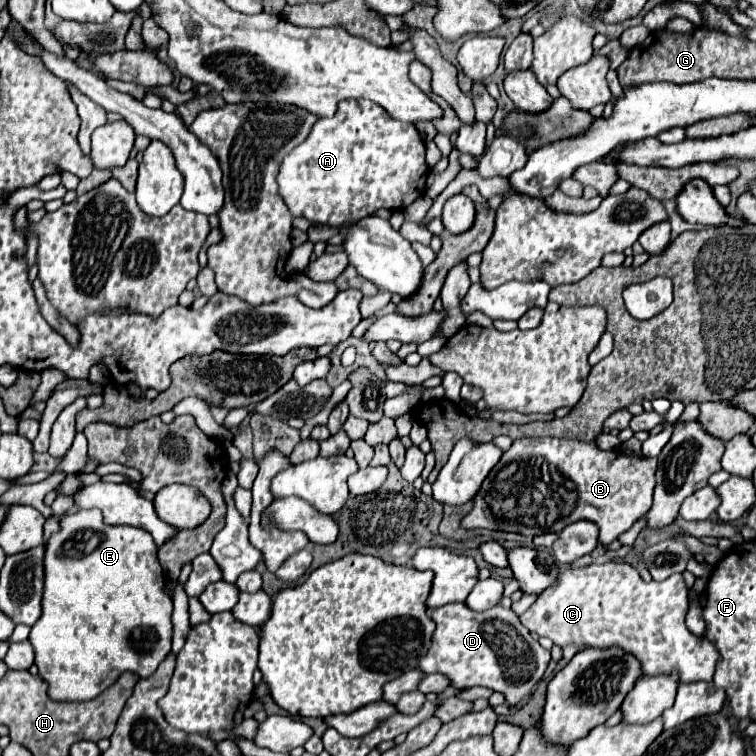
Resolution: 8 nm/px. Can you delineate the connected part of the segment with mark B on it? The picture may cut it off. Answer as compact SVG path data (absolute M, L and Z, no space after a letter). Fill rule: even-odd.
M520 438L514 440L512 448L506 450L482 482L478 494L474 496L472 510L462 518L462 528L476 530L502 530L518 532L522 536L540 536L546 532L560 532L568 524L578 520L590 520L598 526L598 542L608 544L626 532L634 522L638 522L652 506L652 492L656 486L656 458L628 456L624 452L604 452L594 442L580 442L574 438Z

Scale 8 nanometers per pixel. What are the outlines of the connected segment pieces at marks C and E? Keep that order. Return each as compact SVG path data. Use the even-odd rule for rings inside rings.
M598 564L562 570L558 586L546 590L522 616L520 622L534 634L550 638L562 648L570 642L582 648L622 646L640 662L644 674L666 674L676 670L680 682L712 682L720 654L708 638L698 638L686 628L688 588L682 574L664 582L644 582L628 564Z
M86 510L76 512L70 516L60 518L60 530L54 532L44 544L44 596L42 596L42 616L30 630L30 644L36 654L36 666L40 678L48 684L48 696L52 700L90 700L102 694L108 686L112 686L120 674L132 672L140 678L148 678L156 672L158 664L170 654L172 650L172 598L166 594L166 574L158 562L156 546L146 530L134 530L132 526L108 526L102 522L100 510Z

